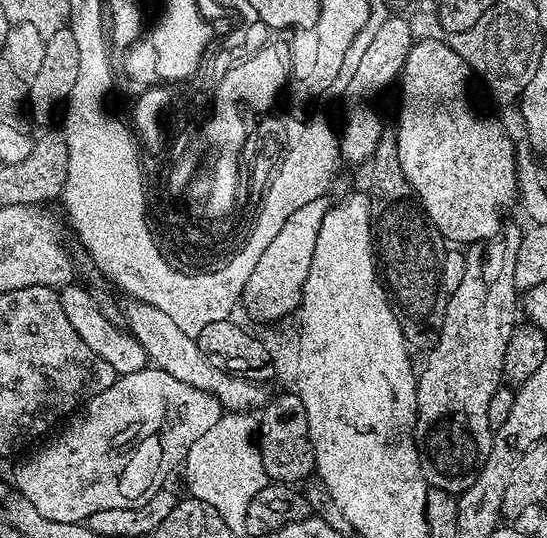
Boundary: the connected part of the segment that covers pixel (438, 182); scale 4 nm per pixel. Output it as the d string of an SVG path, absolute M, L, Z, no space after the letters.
M428 37L425 41L417 40L413 44L412 49L406 56L405 65L402 67L398 78L398 88L400 87L400 114L396 117L396 130L394 130L394 136L398 143L398 163L402 167L402 175L406 175L406 179L410 179L410 187L414 187L416 200L424 208L424 214L432 220L434 227L440 230L441 237L448 243L460 243L456 241L483 243L487 241L489 237L500 232L502 228L500 216L503 215L504 208L512 200L515 199L516 201L518 197L518 158L516 159L516 145L512 142L511 135L498 122L491 121L490 118L483 117L482 114L475 113L472 110L472 101L468 98L468 77L470 78L470 70L462 59L462 55L458 55L458 51L454 51L447 40L435 41L434 38Z

